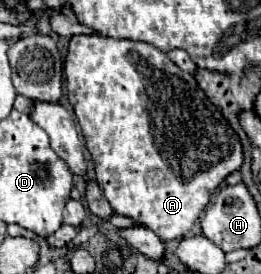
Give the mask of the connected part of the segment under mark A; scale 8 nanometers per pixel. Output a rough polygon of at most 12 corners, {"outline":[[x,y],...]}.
{"outline":[[72,36],[68,100],[116,214],[186,236],[244,162],[192,74]]}

